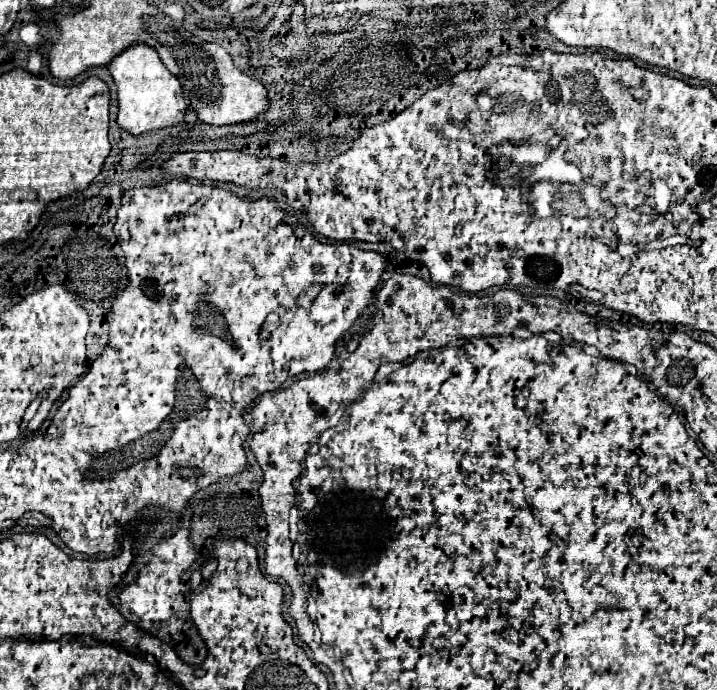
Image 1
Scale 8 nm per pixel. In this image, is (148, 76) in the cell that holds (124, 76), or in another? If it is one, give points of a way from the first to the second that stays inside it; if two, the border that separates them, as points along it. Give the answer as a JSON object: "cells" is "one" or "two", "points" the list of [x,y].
{"cells":"one","points":[[142,71]]}

